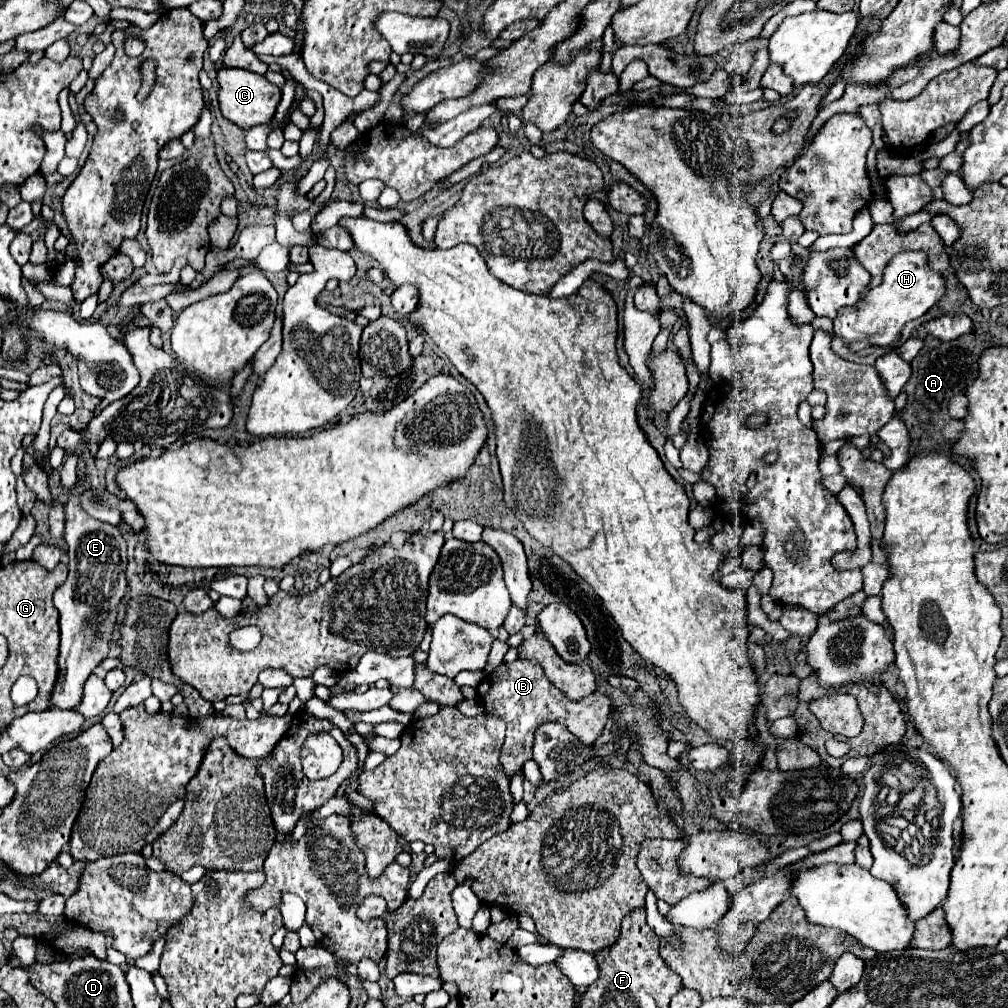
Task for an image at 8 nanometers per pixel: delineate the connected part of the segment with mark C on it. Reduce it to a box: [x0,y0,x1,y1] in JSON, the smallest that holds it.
[217,68,281,130]

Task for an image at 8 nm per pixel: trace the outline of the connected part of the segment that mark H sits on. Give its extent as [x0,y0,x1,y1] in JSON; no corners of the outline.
[855,252,945,346]

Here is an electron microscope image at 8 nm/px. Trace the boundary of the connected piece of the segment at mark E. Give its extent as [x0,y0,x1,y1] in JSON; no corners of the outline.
[51,484,127,710]

